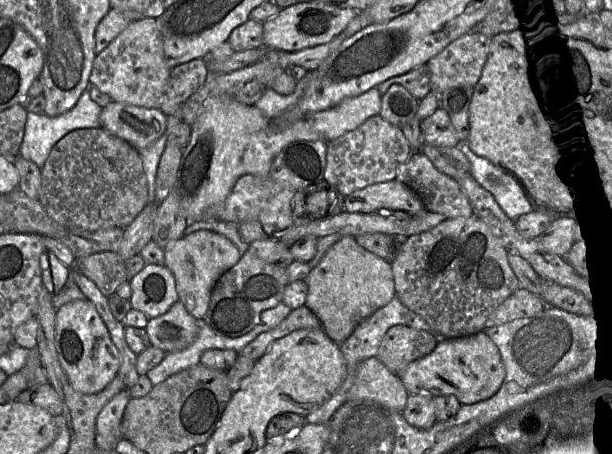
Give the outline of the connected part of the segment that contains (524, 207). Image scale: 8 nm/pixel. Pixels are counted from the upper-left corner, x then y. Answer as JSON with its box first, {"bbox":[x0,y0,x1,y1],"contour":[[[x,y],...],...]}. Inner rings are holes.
{"bbox":[461,142,535,221],"contour":[[[465,142],[461,146],[471,163],[471,175],[493,195],[509,218],[515,221],[535,209],[525,189],[513,174],[477,155]]]}

